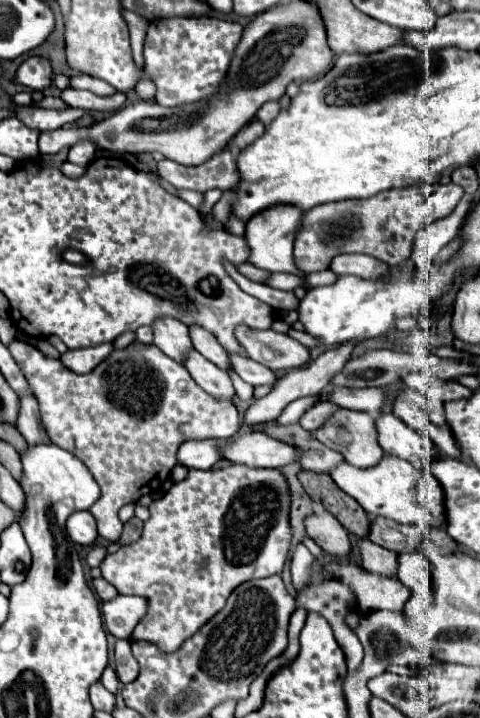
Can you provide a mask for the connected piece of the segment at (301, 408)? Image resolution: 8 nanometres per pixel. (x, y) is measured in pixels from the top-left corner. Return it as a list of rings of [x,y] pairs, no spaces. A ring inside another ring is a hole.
[[[302,397],[302,399],[296,399],[296,401],[292,401],[284,411],[282,411],[282,415],[276,419],[276,423],[280,423],[280,425],[288,425],[288,423],[298,423],[298,419],[300,419],[300,415],[308,409],[308,407],[312,407],[314,403],[318,403],[316,401],[316,397]]]

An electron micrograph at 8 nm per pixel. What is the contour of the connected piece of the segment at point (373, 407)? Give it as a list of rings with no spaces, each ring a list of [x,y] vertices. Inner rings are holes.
[[[334,387],[322,395],[322,401],[330,401],[344,409],[366,411],[370,415],[380,413],[382,399],[384,399],[382,389],[340,389],[340,387]]]

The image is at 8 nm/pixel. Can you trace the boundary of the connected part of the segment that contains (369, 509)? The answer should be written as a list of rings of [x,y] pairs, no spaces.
[[[384,455],[376,467],[368,469],[352,467],[344,461],[330,471],[330,477],[344,493],[356,499],[370,517],[382,515],[398,523],[444,527],[444,495],[438,481],[432,479],[424,469],[418,469],[404,459]]]

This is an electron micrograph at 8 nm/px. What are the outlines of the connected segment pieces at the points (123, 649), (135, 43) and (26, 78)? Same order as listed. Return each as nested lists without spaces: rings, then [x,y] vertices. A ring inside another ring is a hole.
[[[118,641],[116,643],[116,661],[114,661],[114,671],[122,683],[130,683],[138,677],[138,661],[134,659],[130,651],[128,641]]]
[[[125,9],[123,16],[129,28],[133,60],[141,68],[144,66],[143,47],[149,23],[140,15]]]
[[[30,57],[20,65],[14,79],[16,79],[16,83],[20,83],[24,87],[44,91],[44,89],[50,87],[52,77],[54,77],[54,71],[52,71],[52,67],[50,67],[50,63],[46,59]]]

